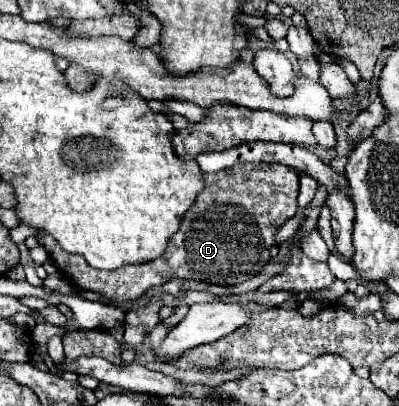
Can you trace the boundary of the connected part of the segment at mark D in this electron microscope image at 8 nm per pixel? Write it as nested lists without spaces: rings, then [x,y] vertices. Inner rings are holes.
[[[242,163],[242,167],[228,167],[212,175],[204,175],[206,187],[202,193],[198,193],[194,207],[186,211],[186,217],[180,223],[178,233],[168,241],[168,247],[160,259],[154,259],[150,263],[142,265],[126,265],[114,271],[94,269],[90,267],[82,255],[74,255],[58,247],[58,241],[50,235],[42,235],[38,241],[46,247],[50,261],[58,267],[58,271],[76,287],[82,291],[96,291],[106,295],[112,301],[134,301],[144,291],[158,283],[166,283],[170,279],[196,279],[206,281],[214,285],[238,285],[262,271],[262,267],[270,261],[270,247],[276,245],[276,231],[296,215],[298,209],[298,173],[292,167],[272,165],[272,163]]]

